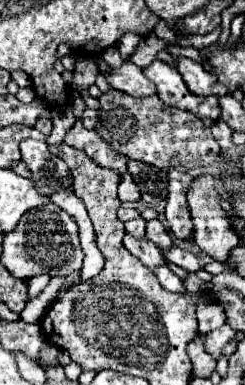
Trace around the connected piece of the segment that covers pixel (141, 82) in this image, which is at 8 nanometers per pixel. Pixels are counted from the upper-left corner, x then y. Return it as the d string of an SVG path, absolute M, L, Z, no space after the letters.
M126 61L122 67L112 69L112 73L108 75L108 81L114 89L124 91L132 97L150 97L156 95L154 83L150 79L144 77L142 69L130 61Z

